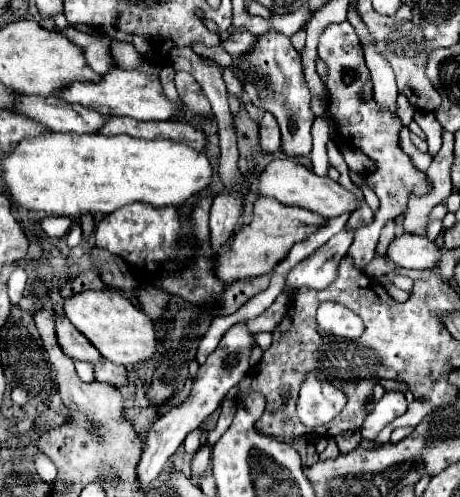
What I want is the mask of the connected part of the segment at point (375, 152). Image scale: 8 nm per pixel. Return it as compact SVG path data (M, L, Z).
M345 20L341 24L329 24L319 38L317 50L319 50L319 60L323 60L327 66L325 88L329 92L329 116L333 118L335 128L339 130L341 138L347 144L351 144L353 148L359 148L375 162L375 172L365 174L365 184L375 190L375 194L381 200L381 208L379 208L379 212L375 212L373 222L356 230L353 242L347 252L353 258L355 267L358 270L365 270L365 266L375 256L375 248L377 248L379 232L381 232L383 224L389 218L397 218L397 216L405 214L407 202L413 194L425 196L433 190L433 186L431 186L429 178L425 176L425 172L417 170L413 166L411 158L407 154L403 154L403 150L399 146L401 122L397 122L391 114L379 112L375 102L361 100L361 88L369 76L369 70L361 56L361 44L359 44L359 38L357 38L351 22Z

